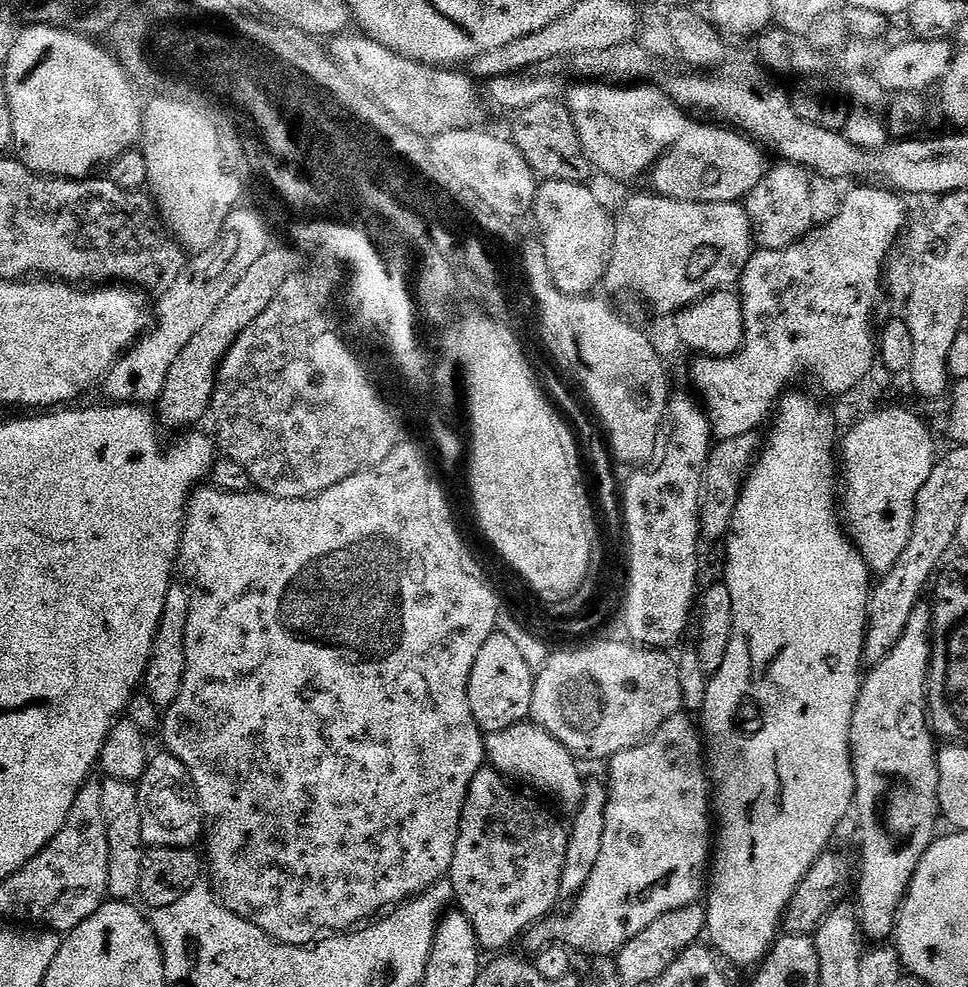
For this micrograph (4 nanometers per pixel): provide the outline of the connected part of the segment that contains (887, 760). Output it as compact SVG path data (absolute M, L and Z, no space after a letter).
M921 602L914 606L910 622L906 622L906 630L902 638L898 638L898 646L894 646L894 650L890 650L882 662L867 669L860 685L858 702L854 706L854 718L848 735L856 783L854 816L860 819L860 864L858 860L854 907L863 939L872 940L868 942L888 942L893 939L910 882L926 850L930 850L932 843L938 839L936 823L942 820L938 802L938 744L928 718L928 668L932 664L933 651L932 609Z

